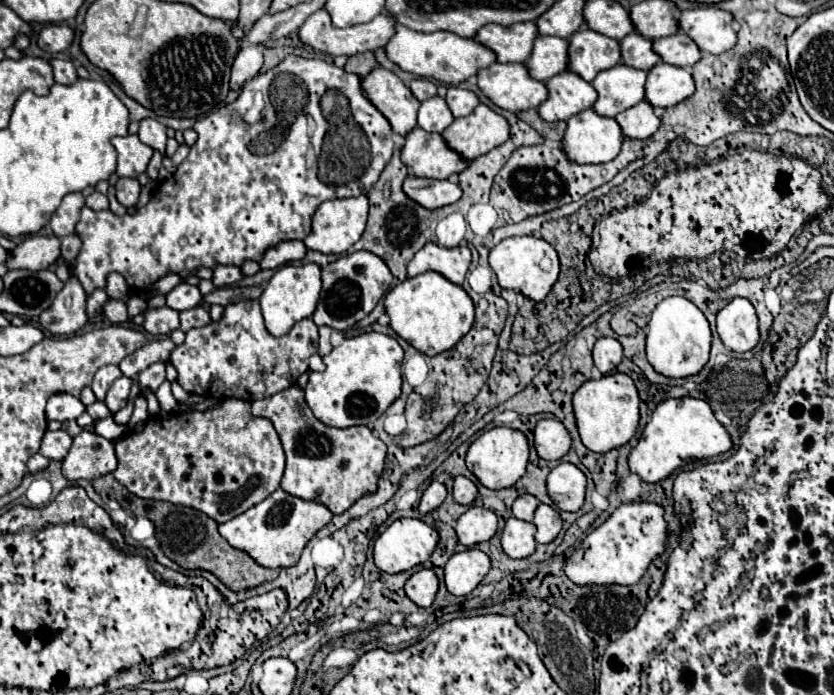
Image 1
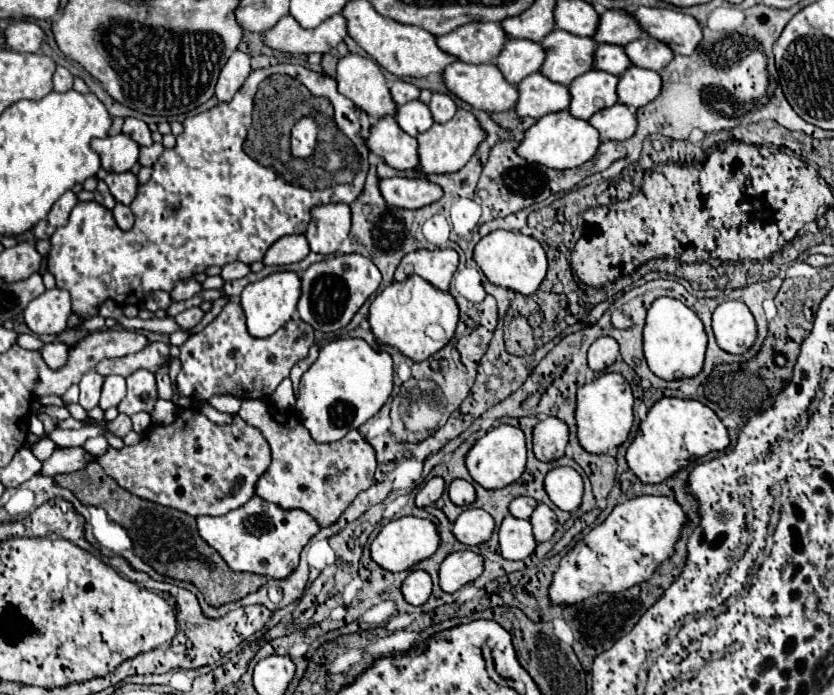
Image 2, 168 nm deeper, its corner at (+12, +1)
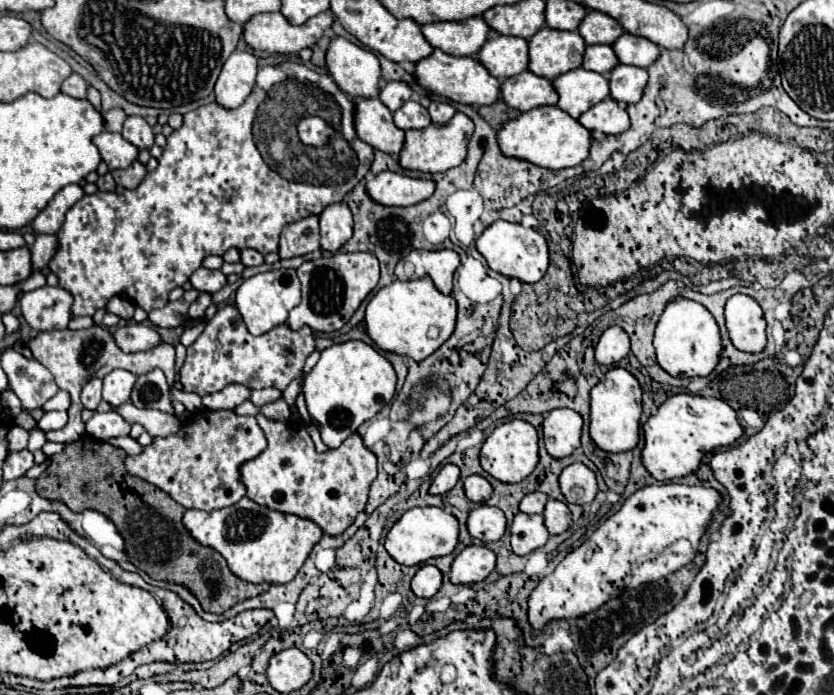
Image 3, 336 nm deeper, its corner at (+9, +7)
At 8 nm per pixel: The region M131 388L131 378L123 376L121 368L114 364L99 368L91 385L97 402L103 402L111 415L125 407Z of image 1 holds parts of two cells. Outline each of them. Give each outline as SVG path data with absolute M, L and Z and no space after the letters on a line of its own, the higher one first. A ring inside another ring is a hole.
M104 365L104 367L98 369L97 373L94 375L91 385L91 389L93 389L95 397L97 397L97 402L105 400L105 396L110 385L121 376L123 376L123 373L118 365Z
M121 376L110 385L107 390L105 400L102 401L109 409L110 414L118 413L120 409L125 407L130 397L132 382L130 377Z

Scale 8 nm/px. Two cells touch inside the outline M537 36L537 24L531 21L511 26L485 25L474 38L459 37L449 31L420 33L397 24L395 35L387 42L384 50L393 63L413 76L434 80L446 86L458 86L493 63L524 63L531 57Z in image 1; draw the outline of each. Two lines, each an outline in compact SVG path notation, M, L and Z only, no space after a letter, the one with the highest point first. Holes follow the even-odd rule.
M527 21L511 26L485 25L474 39L492 49L498 63L524 63L531 57L537 36L537 24Z
M401 24L396 25L395 35L387 42L384 50L387 57L403 71L446 86L458 86L497 62L496 53L474 38L459 37L449 31L420 33Z

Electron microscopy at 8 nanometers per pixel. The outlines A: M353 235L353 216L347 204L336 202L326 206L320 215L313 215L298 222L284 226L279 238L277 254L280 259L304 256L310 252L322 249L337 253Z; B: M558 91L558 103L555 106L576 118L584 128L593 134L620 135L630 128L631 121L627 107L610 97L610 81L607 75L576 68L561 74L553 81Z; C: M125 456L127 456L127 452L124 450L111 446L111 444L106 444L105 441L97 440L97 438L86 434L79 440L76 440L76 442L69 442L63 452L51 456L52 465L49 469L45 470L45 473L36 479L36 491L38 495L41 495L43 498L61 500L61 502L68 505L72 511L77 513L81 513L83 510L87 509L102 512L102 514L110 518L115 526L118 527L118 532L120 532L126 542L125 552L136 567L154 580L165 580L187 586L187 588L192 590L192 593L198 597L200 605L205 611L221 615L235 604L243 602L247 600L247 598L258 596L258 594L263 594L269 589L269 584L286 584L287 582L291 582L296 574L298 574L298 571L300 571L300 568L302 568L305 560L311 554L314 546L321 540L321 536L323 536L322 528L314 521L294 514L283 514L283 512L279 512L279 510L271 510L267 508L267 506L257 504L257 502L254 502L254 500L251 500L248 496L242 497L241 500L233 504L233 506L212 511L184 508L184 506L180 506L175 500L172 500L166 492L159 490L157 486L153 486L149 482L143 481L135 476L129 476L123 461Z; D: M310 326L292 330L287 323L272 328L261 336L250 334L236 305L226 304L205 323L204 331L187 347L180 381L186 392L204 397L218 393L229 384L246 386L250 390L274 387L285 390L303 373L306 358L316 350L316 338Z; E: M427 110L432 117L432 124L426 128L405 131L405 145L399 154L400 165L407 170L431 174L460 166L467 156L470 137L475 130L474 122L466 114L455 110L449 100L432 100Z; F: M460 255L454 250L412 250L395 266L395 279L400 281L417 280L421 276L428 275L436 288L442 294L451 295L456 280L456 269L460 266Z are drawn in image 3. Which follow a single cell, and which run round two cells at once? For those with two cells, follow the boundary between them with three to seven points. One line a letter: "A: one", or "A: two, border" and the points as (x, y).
A: two, border (319, 215), (318, 242), (321, 247)
B: two, border (609, 97), (592, 105), (577, 119)
C: two, border (186, 508), (182, 520), (196, 540), (213, 547), (239, 577), (254, 583), (269, 583)
D: one
E: two, border (457, 111), (447, 121), (432, 123)
F: one

